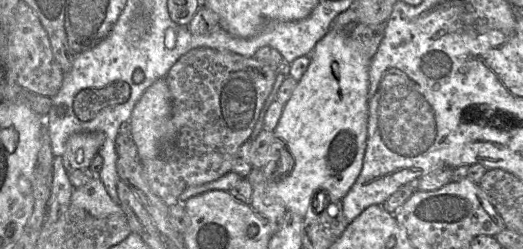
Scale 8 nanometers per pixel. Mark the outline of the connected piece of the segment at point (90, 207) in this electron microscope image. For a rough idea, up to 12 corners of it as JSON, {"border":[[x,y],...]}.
{"border":[[99,176],[71,204],[97,218],[123,213]]}

